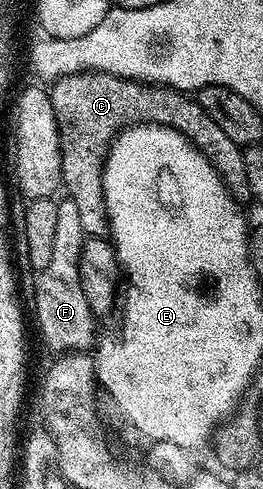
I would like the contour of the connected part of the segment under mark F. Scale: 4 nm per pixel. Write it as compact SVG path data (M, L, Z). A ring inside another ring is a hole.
M64 197L57 202L57 226L54 228L50 264L37 274L34 293L34 311L43 341L54 353L86 351L96 341L96 316L88 305L81 288L80 262L84 247L82 211L75 198ZM96 335L96 336L95 336Z

